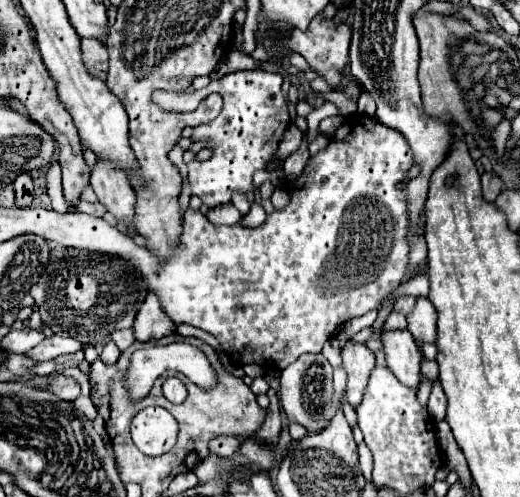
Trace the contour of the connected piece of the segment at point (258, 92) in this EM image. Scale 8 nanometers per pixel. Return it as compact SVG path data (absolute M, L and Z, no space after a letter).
M243 70L227 74L219 80L211 80L207 88L193 92L197 94L197 102L207 98L211 92L223 96L221 114L209 124L195 126L191 136L193 142L207 142L207 148L213 152L205 162L193 160L187 164L191 194L197 194L207 208L229 204L235 192L245 196L257 192L253 174L267 168L289 126L289 110L281 84L281 74L271 74L265 70Z

